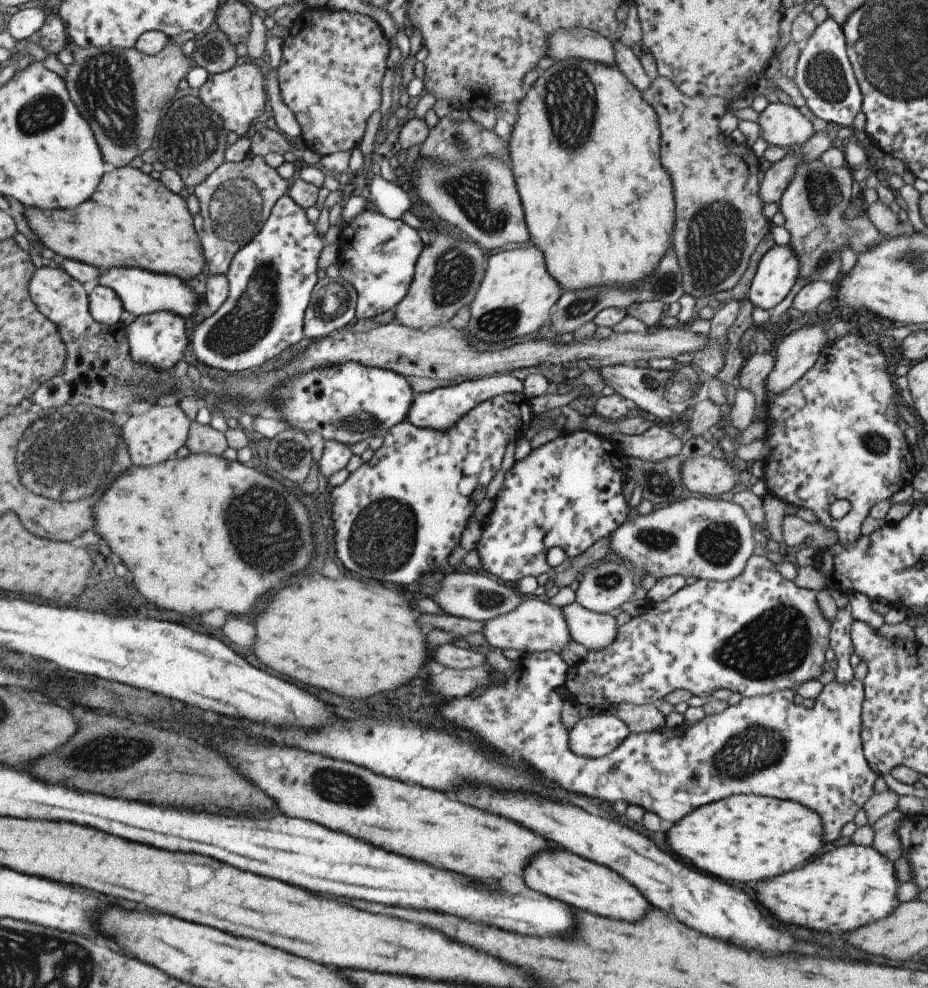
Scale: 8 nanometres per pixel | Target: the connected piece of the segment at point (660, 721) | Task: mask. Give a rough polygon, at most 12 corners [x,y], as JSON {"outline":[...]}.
{"outline":[[653,703],[617,704],[616,718],[631,733],[665,727]]}

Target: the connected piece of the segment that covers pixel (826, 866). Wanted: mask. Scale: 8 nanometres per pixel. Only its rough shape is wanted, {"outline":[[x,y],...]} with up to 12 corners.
{"outline":[[843,841],[757,882],[783,924],[845,934],[901,904],[893,862]]}

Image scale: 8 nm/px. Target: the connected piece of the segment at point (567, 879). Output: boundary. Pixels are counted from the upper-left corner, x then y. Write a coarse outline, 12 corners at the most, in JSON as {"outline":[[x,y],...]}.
{"outline":[[565,850],[523,868],[535,892],[629,922],[645,898],[619,874]]}

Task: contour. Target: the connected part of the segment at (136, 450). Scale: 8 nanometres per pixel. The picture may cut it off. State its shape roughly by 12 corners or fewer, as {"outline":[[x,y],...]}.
{"outline":[[175,406],[138,410],[121,426],[135,466],[155,466],[185,445],[189,418]]}

